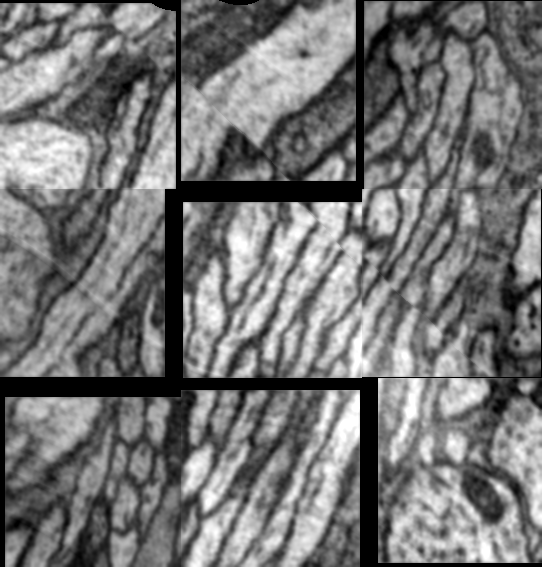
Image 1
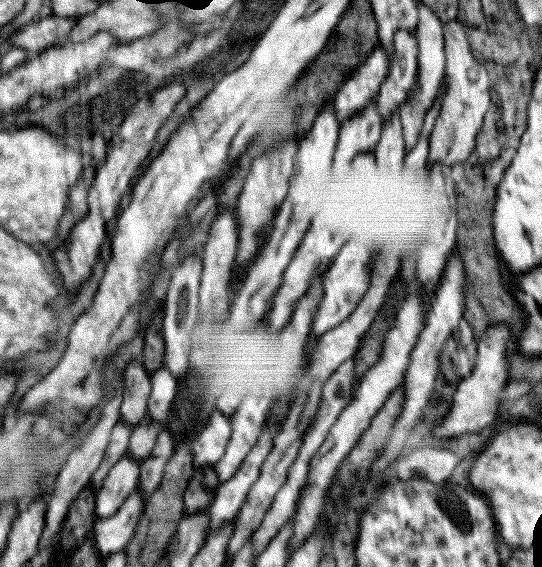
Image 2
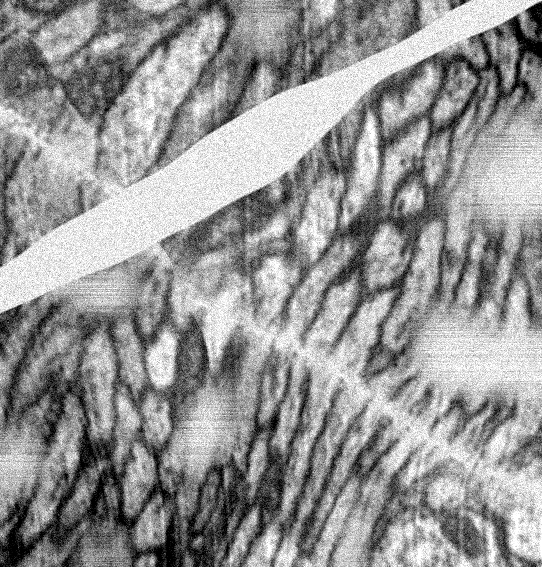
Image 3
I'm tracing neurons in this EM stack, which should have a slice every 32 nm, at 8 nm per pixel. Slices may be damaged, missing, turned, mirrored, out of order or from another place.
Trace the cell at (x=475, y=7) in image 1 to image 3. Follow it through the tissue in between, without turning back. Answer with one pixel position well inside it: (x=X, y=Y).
(x=531, y=31)

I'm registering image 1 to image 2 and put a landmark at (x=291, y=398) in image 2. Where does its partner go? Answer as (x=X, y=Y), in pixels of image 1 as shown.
(x=290, y=399)

